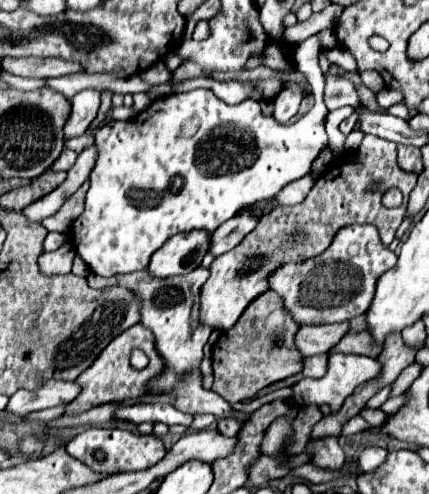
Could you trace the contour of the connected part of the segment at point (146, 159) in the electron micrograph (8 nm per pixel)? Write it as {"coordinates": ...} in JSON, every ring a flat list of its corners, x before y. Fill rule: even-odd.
{"coordinates":[[308,37,306,41,296,45,296,69,308,79,316,103,294,125,280,125,272,117,266,117,256,101,228,105,220,101,212,91,196,89,192,93,174,93,164,99,160,97,136,117,128,121,110,121,100,127,96,141,98,163,90,175,86,207,82,211,82,217,78,217,74,221,74,227,70,227,68,231,76,255,90,267,90,271,100,277,112,277,146,269,152,253,156,253,172,235,192,229,206,229,210,233,216,231,240,209,258,201,272,199,284,185,308,175,314,159,324,149,330,149,334,153,324,131,328,109,322,103,324,73,318,65,320,49,322,43,318,37]]}

